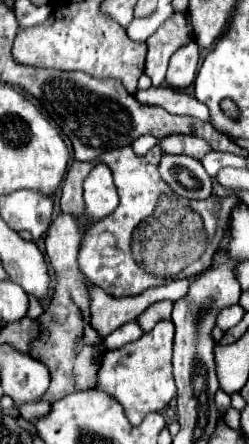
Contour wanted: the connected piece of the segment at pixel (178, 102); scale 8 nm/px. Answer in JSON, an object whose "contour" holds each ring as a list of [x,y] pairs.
{"contour":[[[160,85],[160,87],[138,91],[136,99],[144,105],[160,105],[174,115],[190,115],[202,121],[210,121],[210,111],[204,103],[196,101],[196,97],[180,89],[172,89],[170,85]]]}

